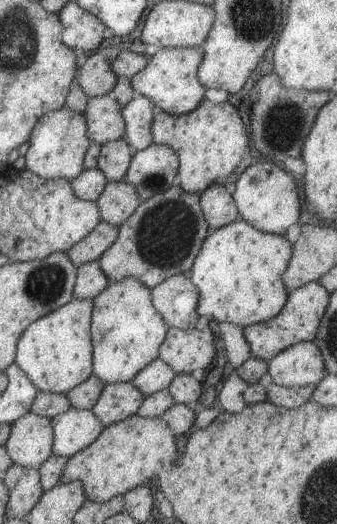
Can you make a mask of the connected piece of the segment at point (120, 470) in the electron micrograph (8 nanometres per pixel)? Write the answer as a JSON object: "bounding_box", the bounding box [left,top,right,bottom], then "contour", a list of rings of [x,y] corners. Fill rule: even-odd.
{"bounding_box":[59,414,180,503],"contour":[[[132,414],[130,417],[119,421],[118,423],[102,428],[98,437],[90,445],[77,451],[68,458],[63,465],[59,483],[66,483],[72,480],[78,480],[83,485],[83,492],[86,500],[102,503],[114,496],[122,496],[129,489],[136,486],[144,486],[152,477],[156,463],[176,463],[180,455],[176,452],[175,433],[159,417],[147,418]]]}

